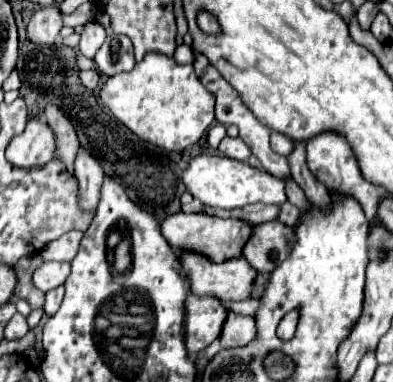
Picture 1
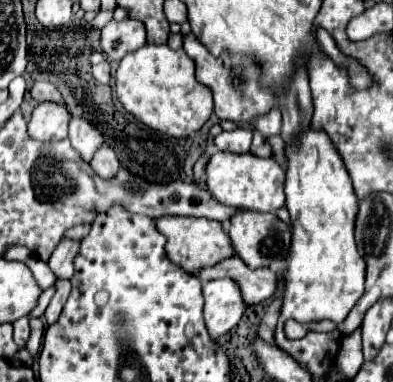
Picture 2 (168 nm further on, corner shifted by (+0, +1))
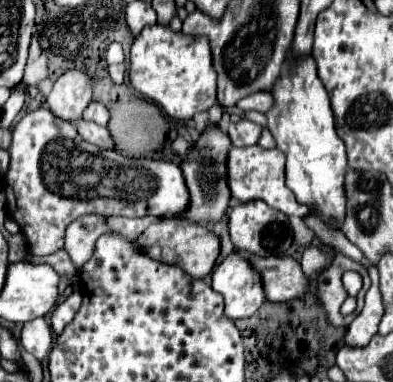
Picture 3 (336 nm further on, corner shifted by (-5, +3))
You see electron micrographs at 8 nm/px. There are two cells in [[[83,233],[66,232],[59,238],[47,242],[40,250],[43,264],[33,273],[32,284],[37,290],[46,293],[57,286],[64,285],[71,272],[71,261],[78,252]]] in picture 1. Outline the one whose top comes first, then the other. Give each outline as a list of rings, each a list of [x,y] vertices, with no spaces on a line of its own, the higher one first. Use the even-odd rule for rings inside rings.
[[[80,231],[66,232],[59,238],[47,242],[40,250],[39,257],[43,262],[69,262],[75,258],[83,233]]]
[[[43,262],[33,273],[32,284],[40,292],[46,293],[57,286],[64,285],[71,268],[69,262]]]

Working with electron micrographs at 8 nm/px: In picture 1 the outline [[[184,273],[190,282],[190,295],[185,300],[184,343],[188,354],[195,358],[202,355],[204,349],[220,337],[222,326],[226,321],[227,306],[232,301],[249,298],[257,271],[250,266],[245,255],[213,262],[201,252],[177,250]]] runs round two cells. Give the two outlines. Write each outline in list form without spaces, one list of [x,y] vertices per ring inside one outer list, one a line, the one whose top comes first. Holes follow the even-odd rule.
[[[177,250],[177,257],[181,262],[184,273],[190,282],[190,293],[199,297],[213,297],[229,306],[232,301],[249,298],[253,288],[253,281],[257,271],[250,266],[245,255],[224,259],[222,262],[213,262],[212,259],[201,252],[190,250]]]
[[[190,294],[185,300],[184,343],[188,354],[195,358],[220,337],[226,321],[227,306],[219,299]]]

